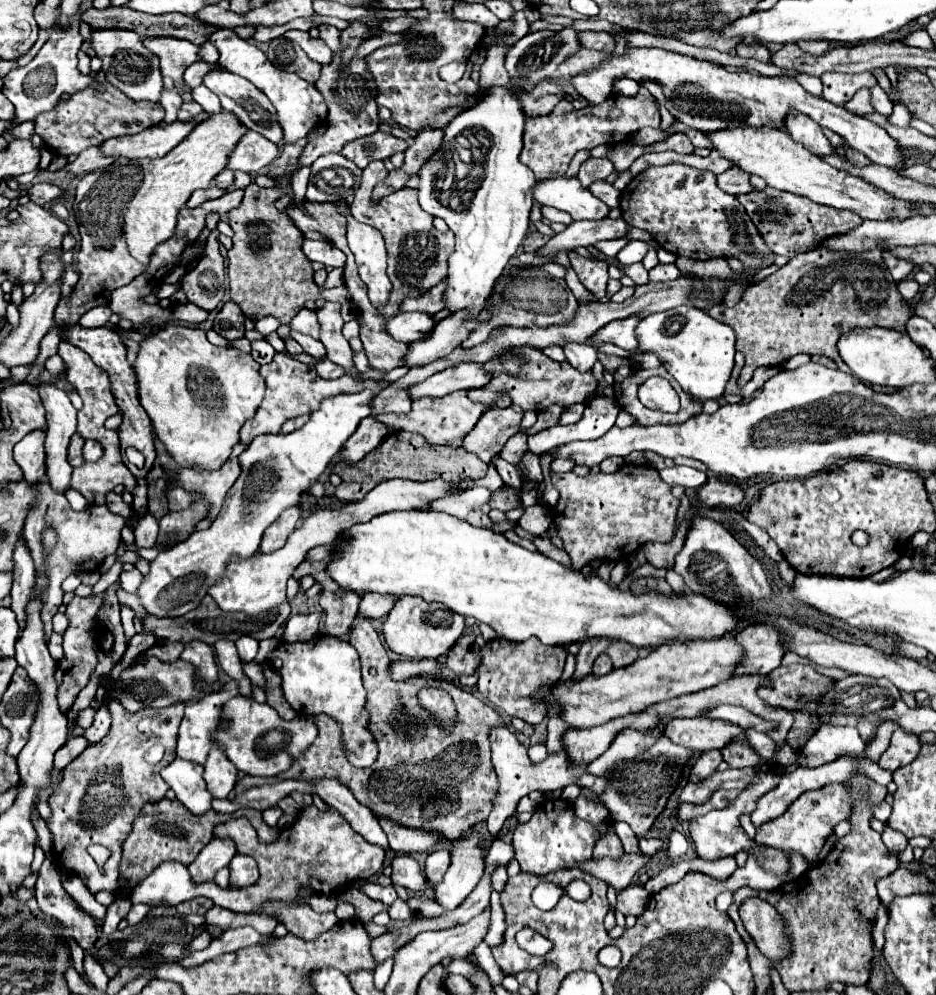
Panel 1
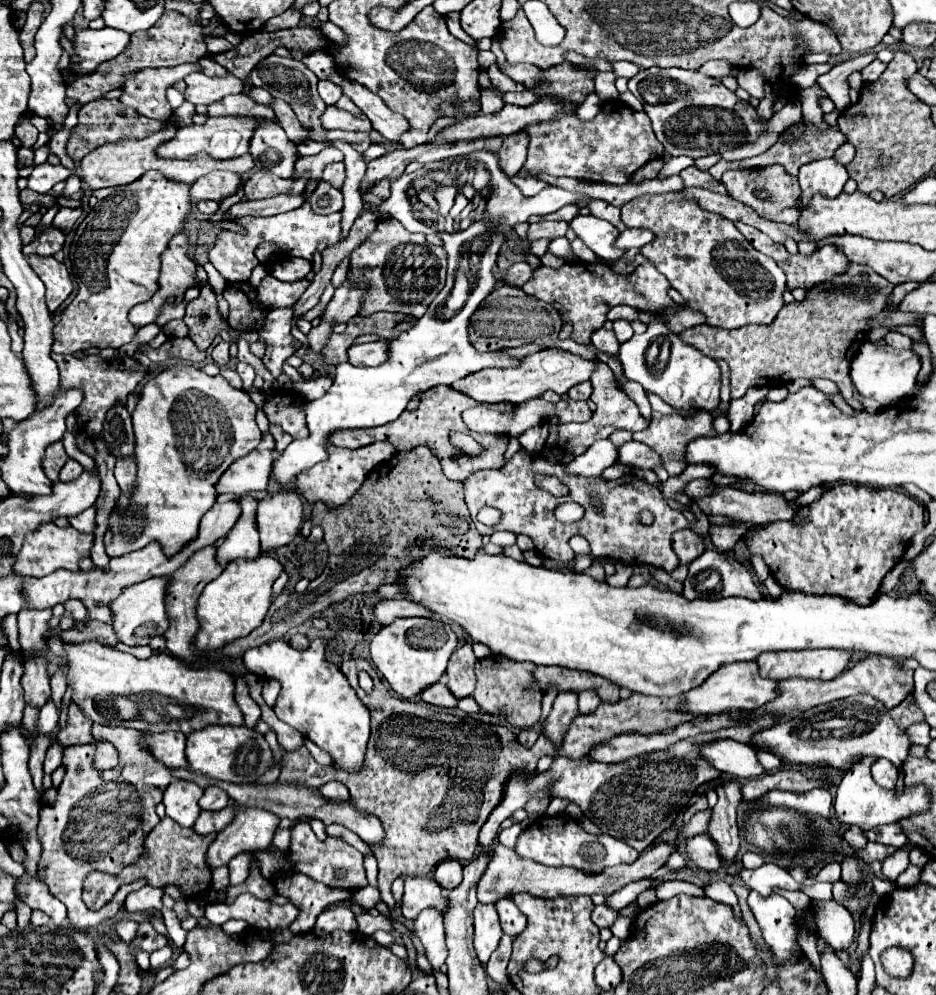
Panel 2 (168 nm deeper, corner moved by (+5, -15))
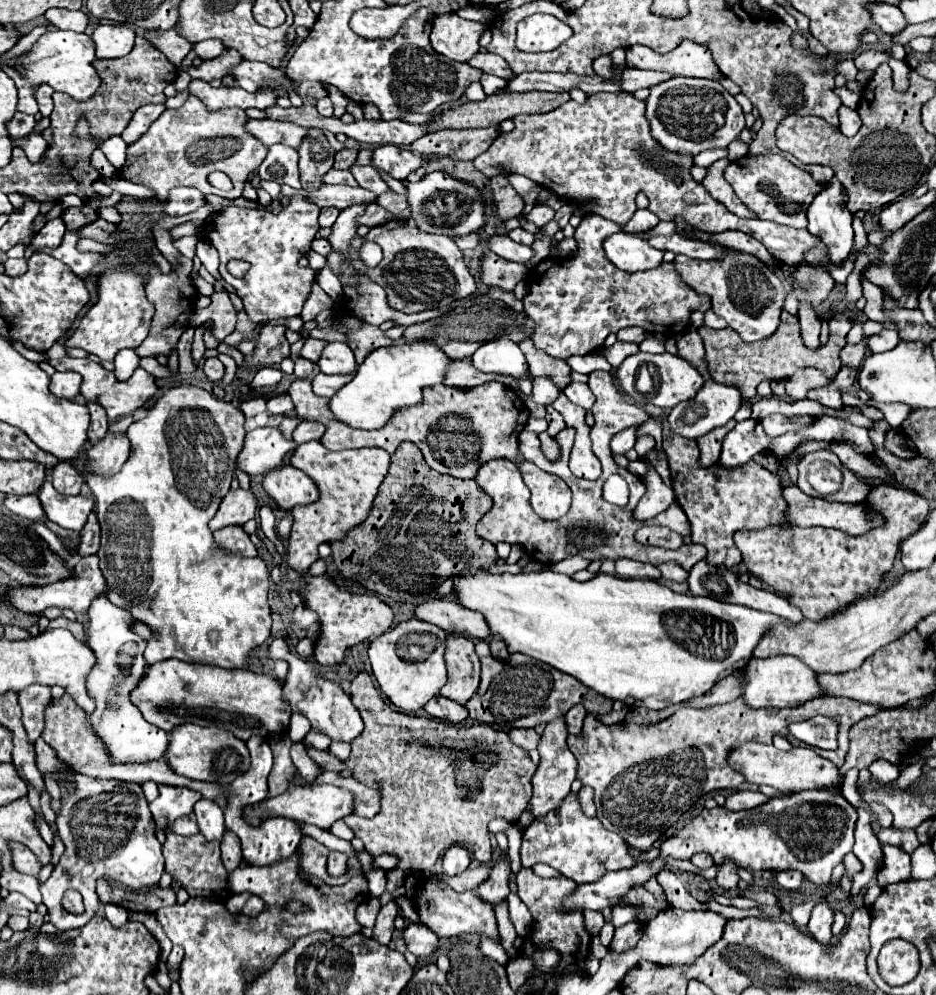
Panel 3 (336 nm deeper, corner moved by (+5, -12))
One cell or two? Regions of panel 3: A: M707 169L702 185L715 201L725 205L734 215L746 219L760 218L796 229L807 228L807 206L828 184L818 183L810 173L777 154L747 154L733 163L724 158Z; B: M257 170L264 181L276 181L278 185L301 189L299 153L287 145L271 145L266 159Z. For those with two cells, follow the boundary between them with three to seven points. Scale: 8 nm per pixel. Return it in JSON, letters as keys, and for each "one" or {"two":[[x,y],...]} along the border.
{"A":{"two":[[731,162],[724,169],[722,175],[737,198],[758,218]]},"B":"one"}

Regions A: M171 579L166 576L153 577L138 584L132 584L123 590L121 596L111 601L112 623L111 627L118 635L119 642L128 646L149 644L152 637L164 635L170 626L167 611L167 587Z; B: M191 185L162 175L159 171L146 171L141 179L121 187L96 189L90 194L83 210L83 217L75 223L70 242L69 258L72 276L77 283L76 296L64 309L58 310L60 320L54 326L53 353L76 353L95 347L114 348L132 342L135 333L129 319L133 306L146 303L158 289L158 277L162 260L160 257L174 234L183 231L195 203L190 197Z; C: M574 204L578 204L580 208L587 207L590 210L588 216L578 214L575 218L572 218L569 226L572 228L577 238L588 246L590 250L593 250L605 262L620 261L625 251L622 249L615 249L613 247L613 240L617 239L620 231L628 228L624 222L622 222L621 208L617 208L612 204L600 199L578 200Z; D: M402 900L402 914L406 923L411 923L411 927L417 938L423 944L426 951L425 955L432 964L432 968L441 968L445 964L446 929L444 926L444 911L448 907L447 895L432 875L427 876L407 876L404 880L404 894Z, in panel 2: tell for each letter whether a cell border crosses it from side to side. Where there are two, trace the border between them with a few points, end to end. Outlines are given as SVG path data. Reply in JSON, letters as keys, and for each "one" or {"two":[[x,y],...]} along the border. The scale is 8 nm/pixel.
{"A":"one","B":"one","C":{"two":[[590,214],[609,221],[619,231]]},"D":{"two":[[443,911],[437,910],[434,907],[426,907],[410,922]]}}

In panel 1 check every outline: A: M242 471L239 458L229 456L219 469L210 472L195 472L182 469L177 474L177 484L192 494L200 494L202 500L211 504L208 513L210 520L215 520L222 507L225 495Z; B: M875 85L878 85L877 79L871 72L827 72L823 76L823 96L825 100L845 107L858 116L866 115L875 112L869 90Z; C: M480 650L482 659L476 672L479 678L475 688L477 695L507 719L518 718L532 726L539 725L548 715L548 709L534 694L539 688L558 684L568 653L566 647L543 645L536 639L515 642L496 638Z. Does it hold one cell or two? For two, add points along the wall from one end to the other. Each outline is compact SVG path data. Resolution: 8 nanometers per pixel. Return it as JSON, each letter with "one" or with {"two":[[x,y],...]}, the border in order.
{"A":"one","B":{"two":[[868,89],[862,87],[844,106]]},"C":"one"}

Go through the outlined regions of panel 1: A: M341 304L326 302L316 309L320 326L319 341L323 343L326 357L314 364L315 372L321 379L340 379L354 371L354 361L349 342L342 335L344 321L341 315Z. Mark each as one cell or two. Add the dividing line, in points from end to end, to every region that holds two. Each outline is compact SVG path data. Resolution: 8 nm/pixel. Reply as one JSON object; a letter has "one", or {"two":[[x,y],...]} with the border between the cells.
{"A":{"two":[[326,355],[329,359],[349,371]]}}

